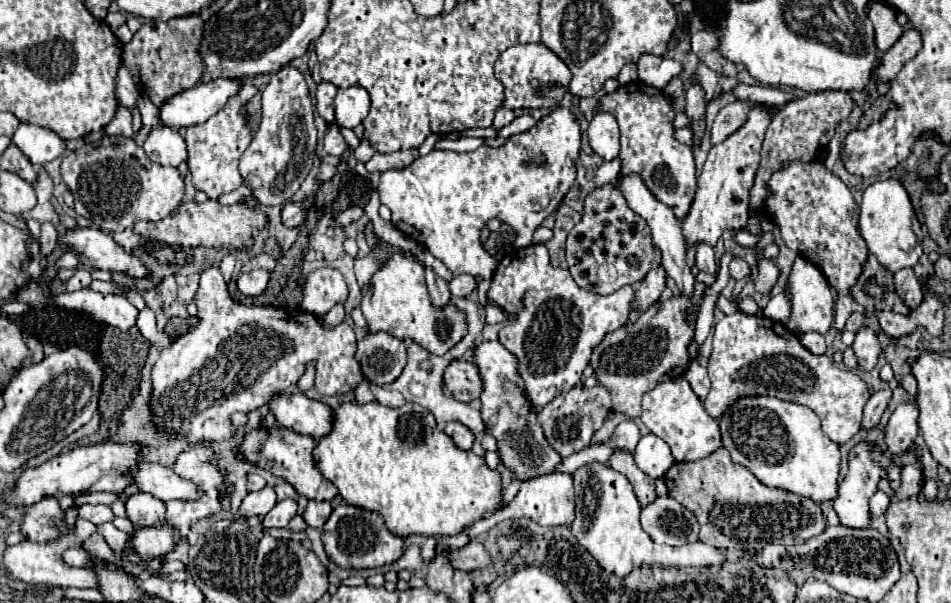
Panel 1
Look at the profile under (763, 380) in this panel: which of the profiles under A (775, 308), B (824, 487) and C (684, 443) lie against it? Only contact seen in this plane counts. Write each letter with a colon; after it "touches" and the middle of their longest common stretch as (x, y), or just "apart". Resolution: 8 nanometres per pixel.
A: touches (770, 319)
B: touches (787, 401)
C: touches (708, 412)

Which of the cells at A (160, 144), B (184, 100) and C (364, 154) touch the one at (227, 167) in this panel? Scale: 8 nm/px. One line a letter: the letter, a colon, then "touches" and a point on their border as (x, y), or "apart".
A: touches (186, 148)
B: touches (218, 111)
C: apart

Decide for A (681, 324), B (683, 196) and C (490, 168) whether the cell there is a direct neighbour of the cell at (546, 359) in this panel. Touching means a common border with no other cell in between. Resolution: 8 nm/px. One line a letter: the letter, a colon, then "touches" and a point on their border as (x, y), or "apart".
A: touches (602, 340)
B: apart
C: touches (494, 271)

